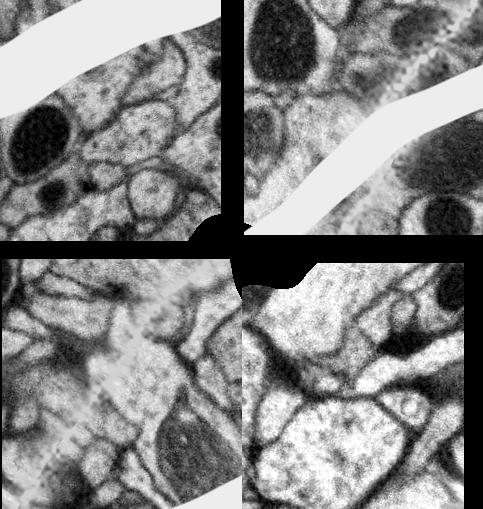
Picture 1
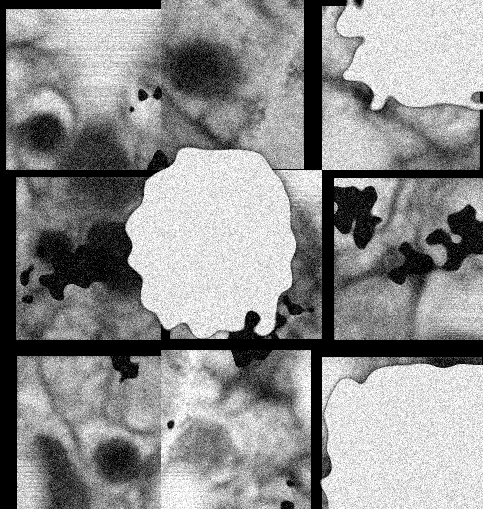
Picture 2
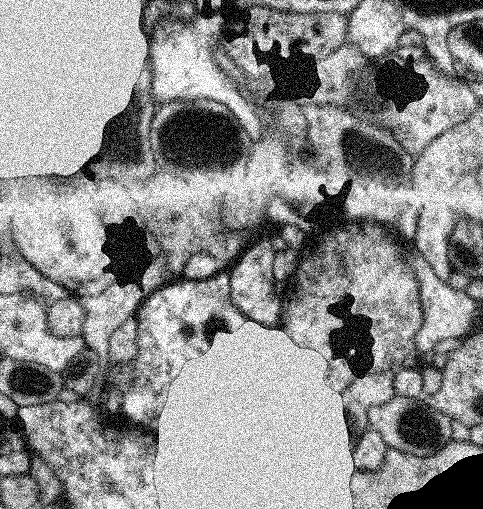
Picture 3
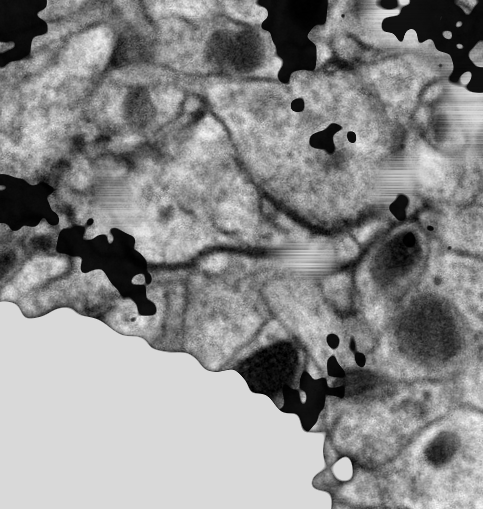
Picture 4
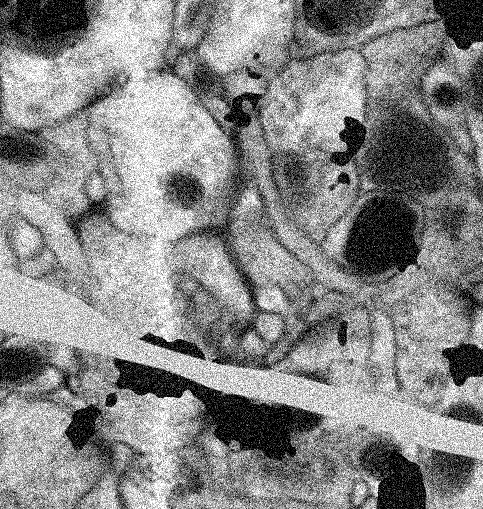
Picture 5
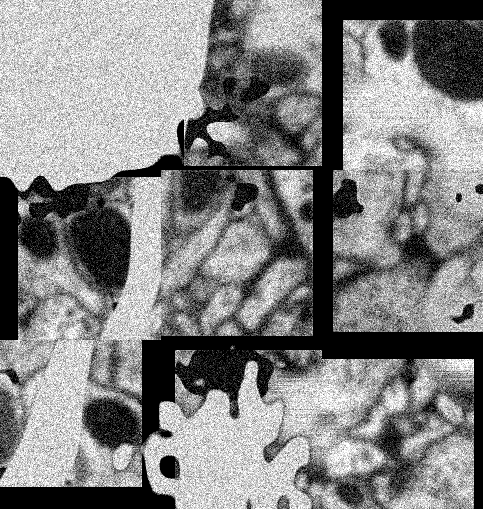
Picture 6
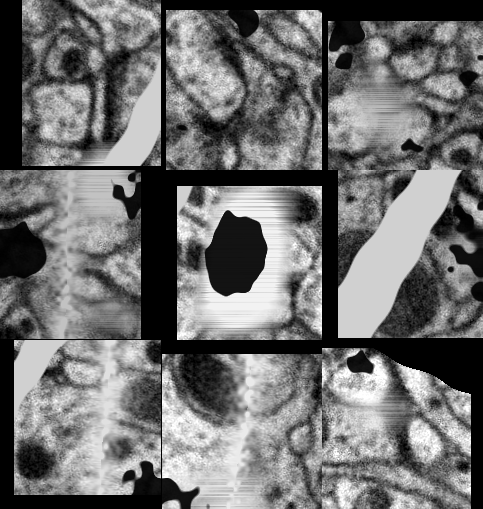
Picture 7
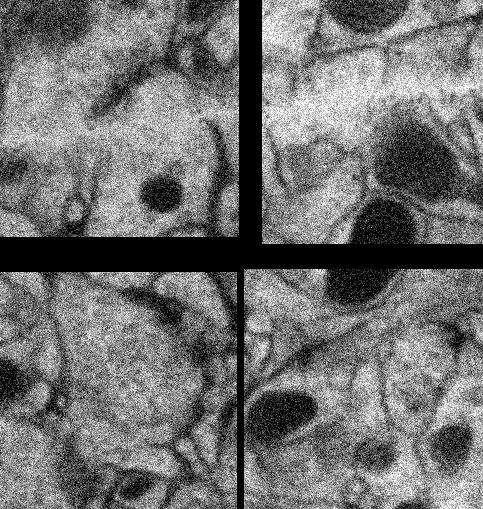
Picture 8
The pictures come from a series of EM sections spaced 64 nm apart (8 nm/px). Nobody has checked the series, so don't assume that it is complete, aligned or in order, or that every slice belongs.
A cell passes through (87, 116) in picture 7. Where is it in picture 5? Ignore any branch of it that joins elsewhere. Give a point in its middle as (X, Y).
(141, 439)

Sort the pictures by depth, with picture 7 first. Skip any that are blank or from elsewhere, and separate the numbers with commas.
7, 4, 3, 8, 5, 6, 2, 1

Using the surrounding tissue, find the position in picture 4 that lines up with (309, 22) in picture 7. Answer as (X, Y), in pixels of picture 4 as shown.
(21, 286)

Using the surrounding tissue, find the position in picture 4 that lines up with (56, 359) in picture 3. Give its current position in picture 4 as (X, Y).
(39, 262)

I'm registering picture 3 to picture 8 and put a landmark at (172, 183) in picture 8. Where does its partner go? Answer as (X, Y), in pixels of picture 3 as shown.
(201, 327)

